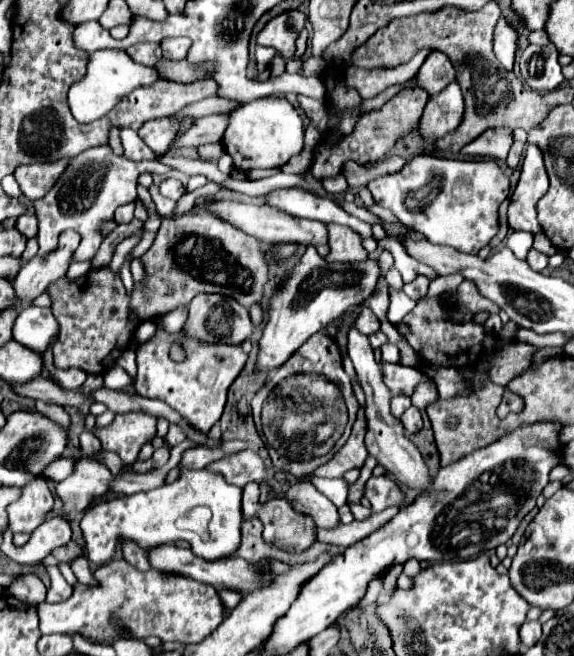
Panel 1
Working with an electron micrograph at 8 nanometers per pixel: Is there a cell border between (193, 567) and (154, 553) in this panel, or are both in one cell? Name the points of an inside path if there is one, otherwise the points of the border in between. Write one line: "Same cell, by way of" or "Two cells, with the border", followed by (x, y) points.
Same cell, by way of (186, 569)

